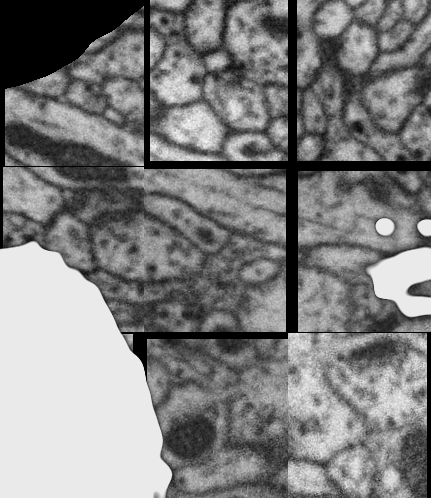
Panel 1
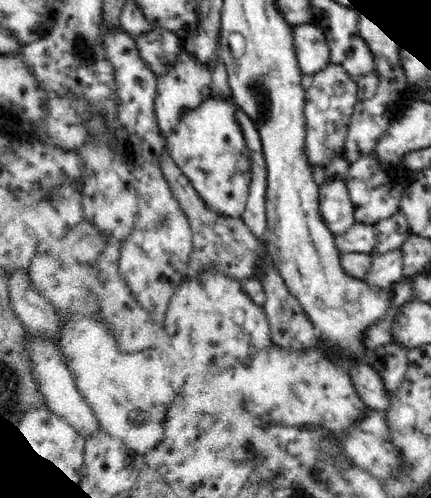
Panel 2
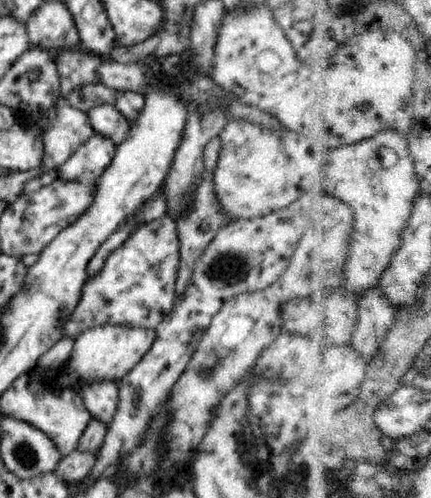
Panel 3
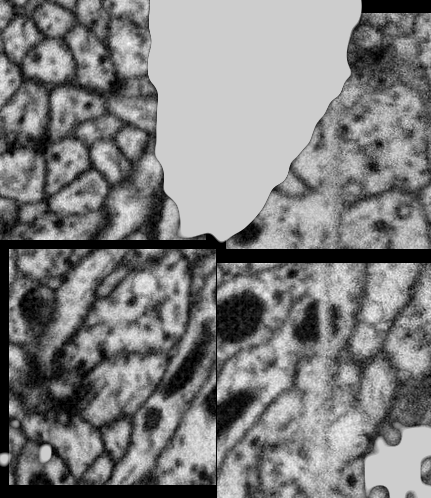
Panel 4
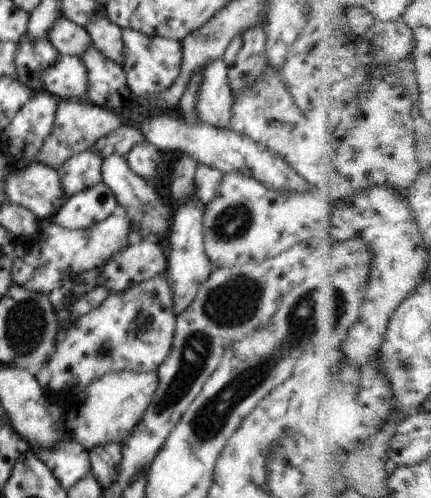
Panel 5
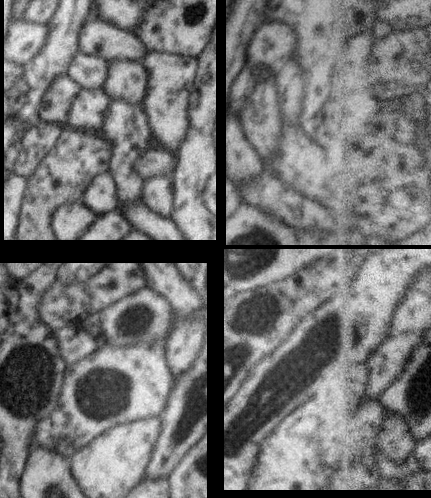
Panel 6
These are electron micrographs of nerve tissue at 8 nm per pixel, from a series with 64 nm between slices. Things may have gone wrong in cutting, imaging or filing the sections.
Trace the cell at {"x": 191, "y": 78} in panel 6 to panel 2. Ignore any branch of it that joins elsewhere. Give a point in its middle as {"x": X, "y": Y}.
{"x": 417, "y": 323}

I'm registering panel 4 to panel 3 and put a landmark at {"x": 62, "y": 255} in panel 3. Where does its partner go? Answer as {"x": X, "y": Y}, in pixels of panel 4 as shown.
{"x": 76, "y": 280}

